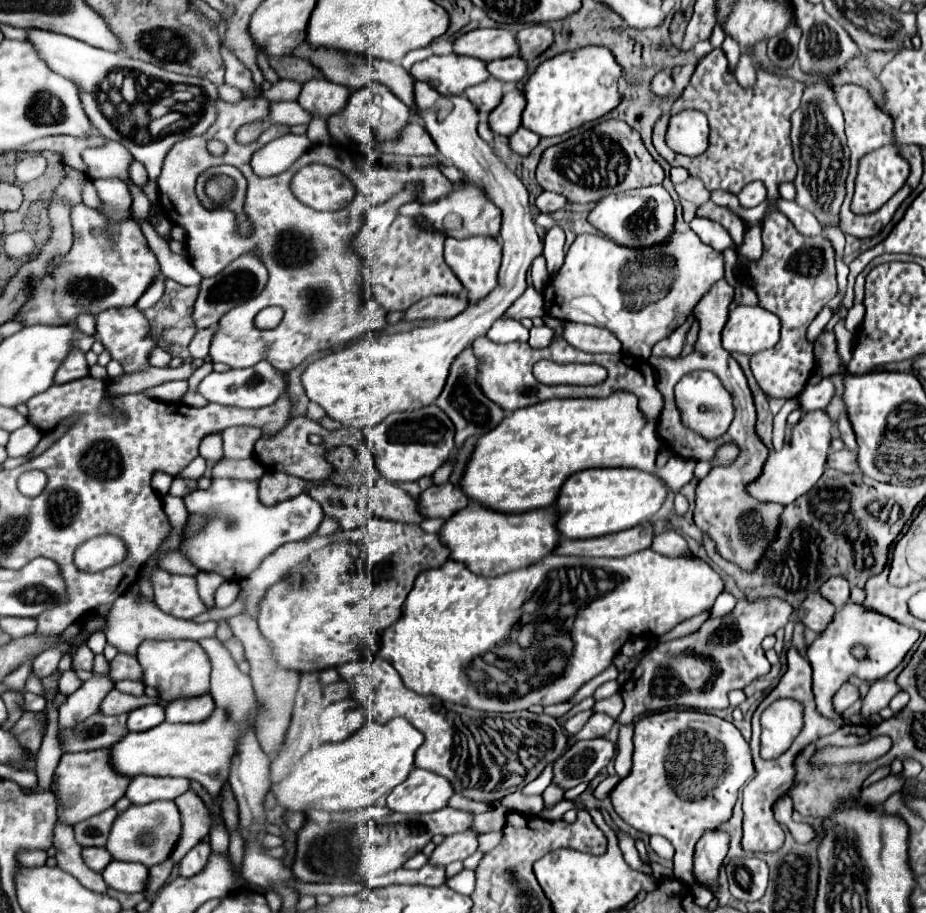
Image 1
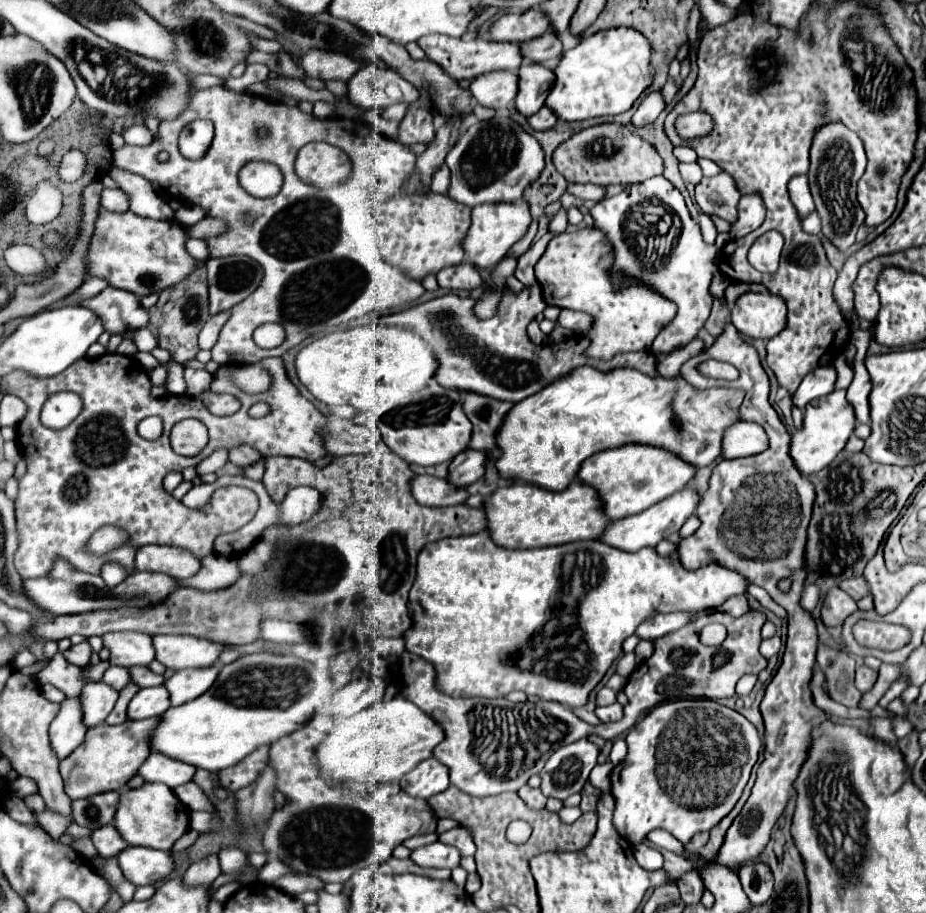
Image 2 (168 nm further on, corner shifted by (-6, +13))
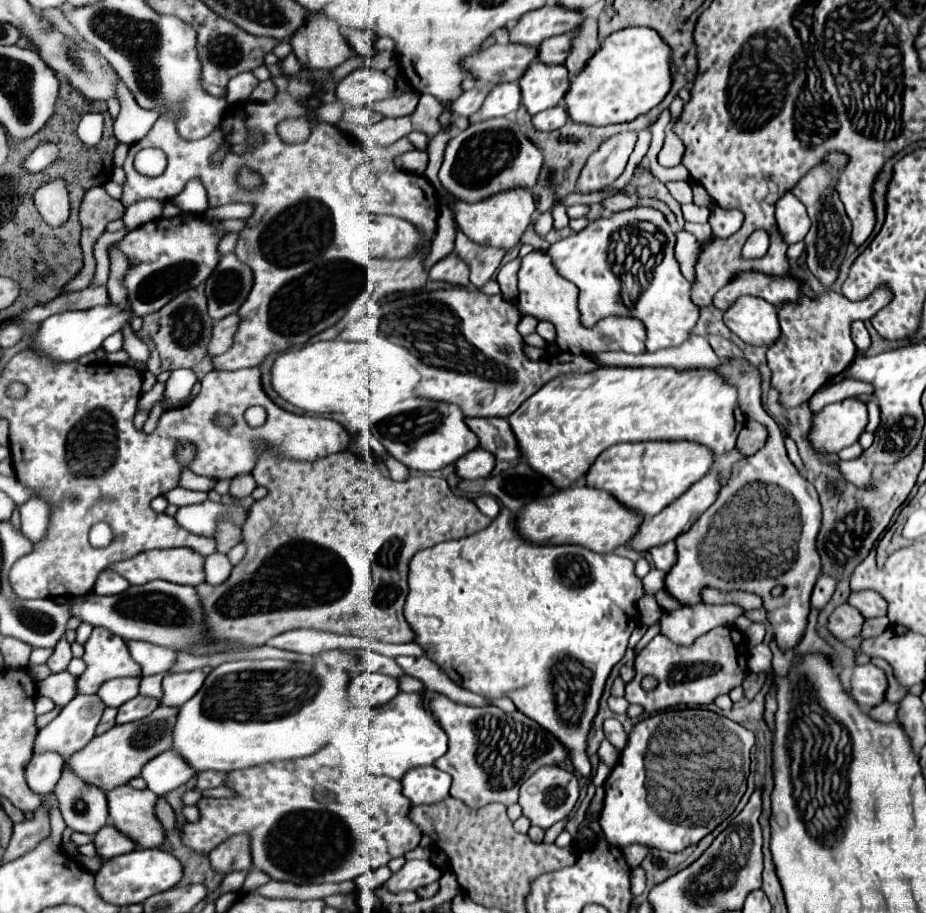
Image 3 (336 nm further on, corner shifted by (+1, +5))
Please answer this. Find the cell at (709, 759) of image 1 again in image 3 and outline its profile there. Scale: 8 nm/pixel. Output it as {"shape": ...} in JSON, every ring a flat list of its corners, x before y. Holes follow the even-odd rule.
{"shape":[[708,709,664,711,662,715,654,715,636,723,628,735,628,743,618,763,604,783,606,799,600,811,600,827,608,843,616,847,638,843,672,853,684,851,688,845,696,845,726,817,730,817,742,799,746,791,746,777,750,773,752,745,752,731],[704,791,718,791,718,797,708,797]]}

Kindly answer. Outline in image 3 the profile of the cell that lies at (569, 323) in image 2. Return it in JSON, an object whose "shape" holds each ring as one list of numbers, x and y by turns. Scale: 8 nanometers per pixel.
{"shape":[[540,321,536,331,538,331,538,335,542,335,544,341,548,341,548,343,556,339,556,327,554,327,552,323,548,323,548,321]]}

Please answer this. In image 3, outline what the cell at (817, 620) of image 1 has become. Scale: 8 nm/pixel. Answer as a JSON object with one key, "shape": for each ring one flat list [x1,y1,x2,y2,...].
{"shape":[[844,603,838,605,832,615,828,617,828,631,838,639,838,641,846,641,850,637,860,635,860,627,864,623,864,617,860,615,858,609,854,609,852,605]]}

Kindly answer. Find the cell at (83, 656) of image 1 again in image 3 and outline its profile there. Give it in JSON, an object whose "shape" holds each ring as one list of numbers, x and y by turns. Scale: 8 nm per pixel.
{"shape":[[60,639,54,647,54,653,52,657,48,659,48,667,52,673,60,673,60,671,66,671,68,663,72,661,72,651,70,651,70,643,66,639]]}

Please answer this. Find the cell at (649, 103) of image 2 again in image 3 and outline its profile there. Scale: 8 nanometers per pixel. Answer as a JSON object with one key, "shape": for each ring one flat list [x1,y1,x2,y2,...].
{"shape":[[634,131,618,133,606,139,586,161,576,183,576,193,592,193,610,185,624,171,628,157,636,145,638,135]]}

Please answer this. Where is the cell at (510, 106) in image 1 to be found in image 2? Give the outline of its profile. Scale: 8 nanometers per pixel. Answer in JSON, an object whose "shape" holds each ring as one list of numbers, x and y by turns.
{"shape":[[525,61,519,69,519,93,517,93,517,109,529,117,545,105,545,99,553,87,553,69,547,69,539,63]]}

